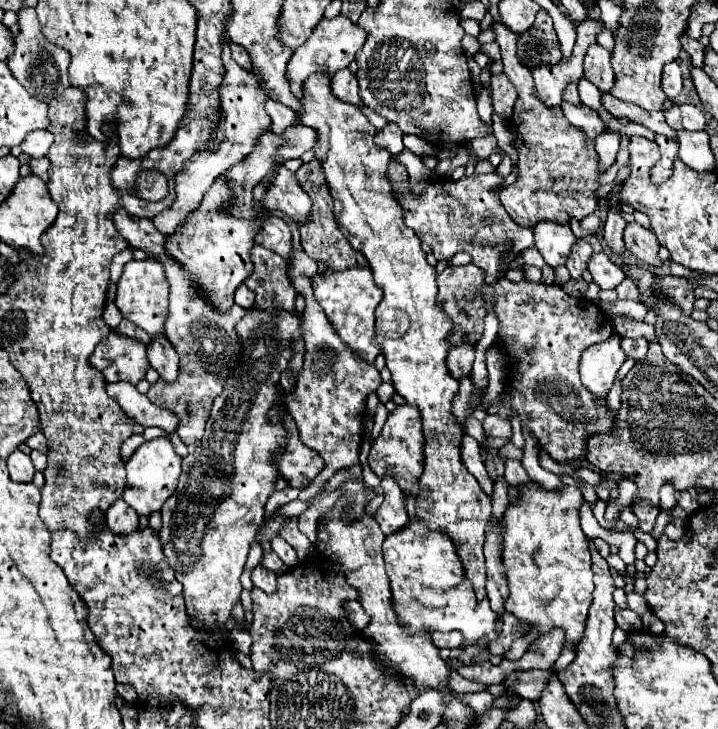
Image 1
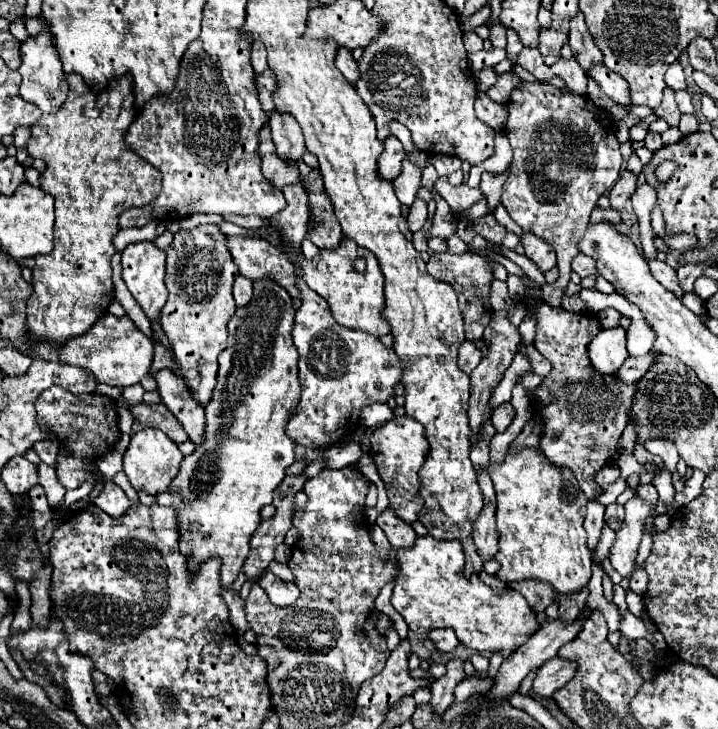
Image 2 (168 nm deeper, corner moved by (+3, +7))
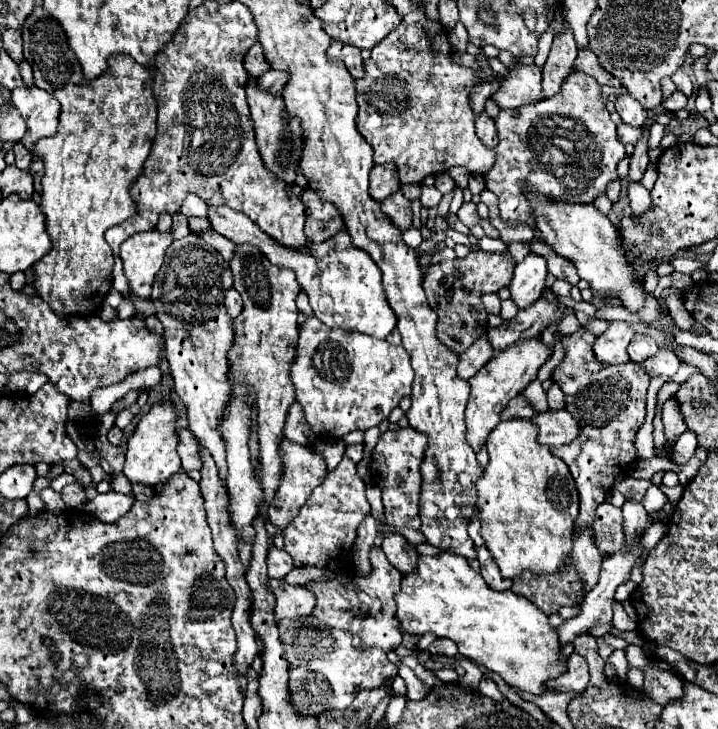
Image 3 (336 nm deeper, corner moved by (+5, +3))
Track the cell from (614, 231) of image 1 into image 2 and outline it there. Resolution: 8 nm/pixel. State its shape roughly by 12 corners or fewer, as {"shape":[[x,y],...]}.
{"shape":[[625,170],[609,192],[619,210],[637,188],[637,174]]}

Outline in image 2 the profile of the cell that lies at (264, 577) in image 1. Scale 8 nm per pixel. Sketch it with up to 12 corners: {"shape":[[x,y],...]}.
{"shape":[[265,570],[259,586],[269,600],[279,606],[291,606],[299,598],[293,582],[283,582]]}

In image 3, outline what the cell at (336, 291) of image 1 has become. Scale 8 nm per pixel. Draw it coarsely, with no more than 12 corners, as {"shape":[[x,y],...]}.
{"shape":[[209,208],[213,230],[291,268],[315,316],[379,340],[397,326],[381,270],[345,230],[297,248]]}

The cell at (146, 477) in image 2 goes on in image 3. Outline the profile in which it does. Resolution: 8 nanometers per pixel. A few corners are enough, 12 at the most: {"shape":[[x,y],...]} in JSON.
{"shape":[[153,406],[127,442],[123,474],[161,486],[183,466],[175,410]]}

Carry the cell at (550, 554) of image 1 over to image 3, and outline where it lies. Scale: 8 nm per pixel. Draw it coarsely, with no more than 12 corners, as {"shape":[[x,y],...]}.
{"shape":[[529,420],[477,480],[503,578],[565,568],[579,492]]}

